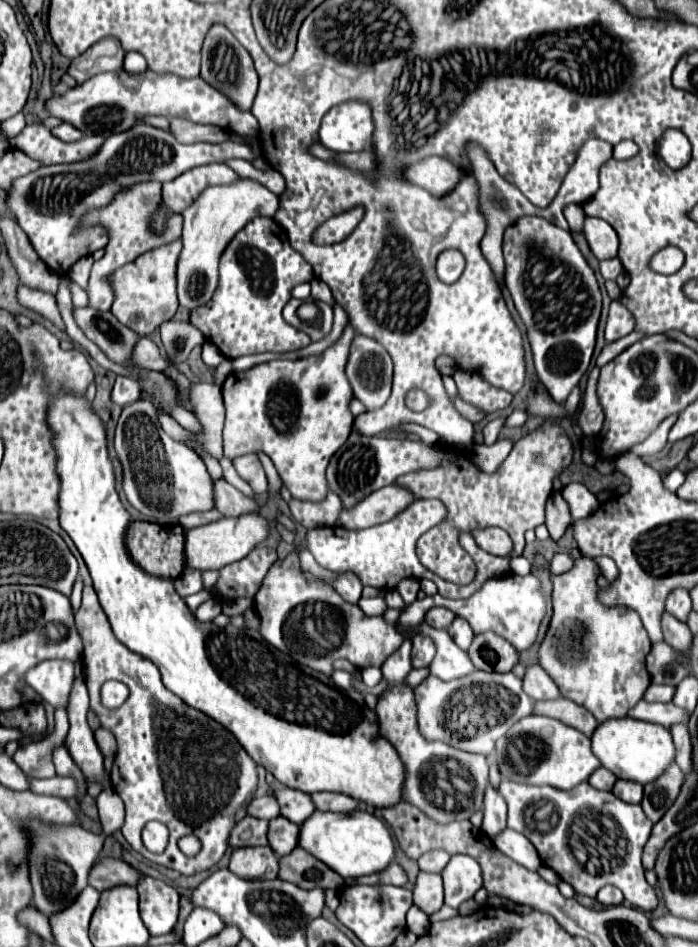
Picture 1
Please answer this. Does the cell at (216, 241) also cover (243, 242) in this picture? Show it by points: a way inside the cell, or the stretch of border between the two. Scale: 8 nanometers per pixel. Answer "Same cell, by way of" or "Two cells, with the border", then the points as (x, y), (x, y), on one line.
Two cells, with the border (190, 311), (211, 301), (218, 286), (218, 267), (221, 256), (229, 242), (237, 235), (237, 232), (240, 232), (253, 218), (273, 217)

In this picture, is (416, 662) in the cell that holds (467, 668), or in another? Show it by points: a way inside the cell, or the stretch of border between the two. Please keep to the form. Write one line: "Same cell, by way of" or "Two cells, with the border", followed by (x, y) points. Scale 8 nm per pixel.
Two cells, with the border (414, 635), (422, 634), (423, 636), (428, 636), (435, 643), (436, 654), (428, 668)

